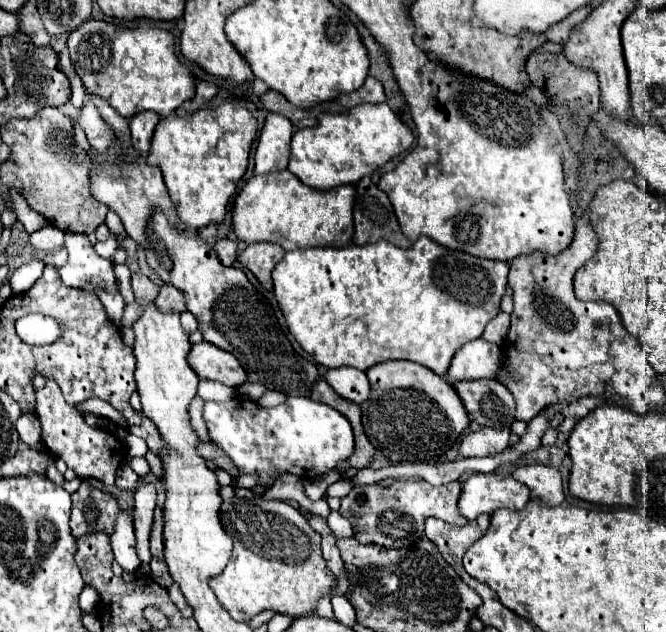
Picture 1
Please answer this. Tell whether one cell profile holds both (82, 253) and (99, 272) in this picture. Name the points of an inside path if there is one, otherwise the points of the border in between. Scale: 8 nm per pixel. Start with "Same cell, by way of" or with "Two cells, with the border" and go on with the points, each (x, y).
Same cell, by way of (88, 262)

